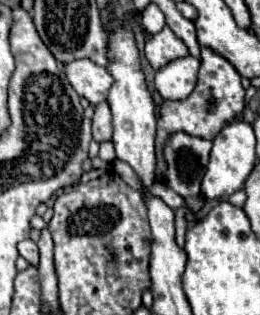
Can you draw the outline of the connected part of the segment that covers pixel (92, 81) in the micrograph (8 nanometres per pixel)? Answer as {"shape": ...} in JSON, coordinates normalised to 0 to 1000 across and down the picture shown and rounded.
{"shape":[[[288,190],[250,210],[258,254],[273,260],[281,286],[335,311],[350,337],[373,337],[412,317],[419,273],[435,273],[435,241],[412,229],[412,216],[373,210],[350,190]]]}

